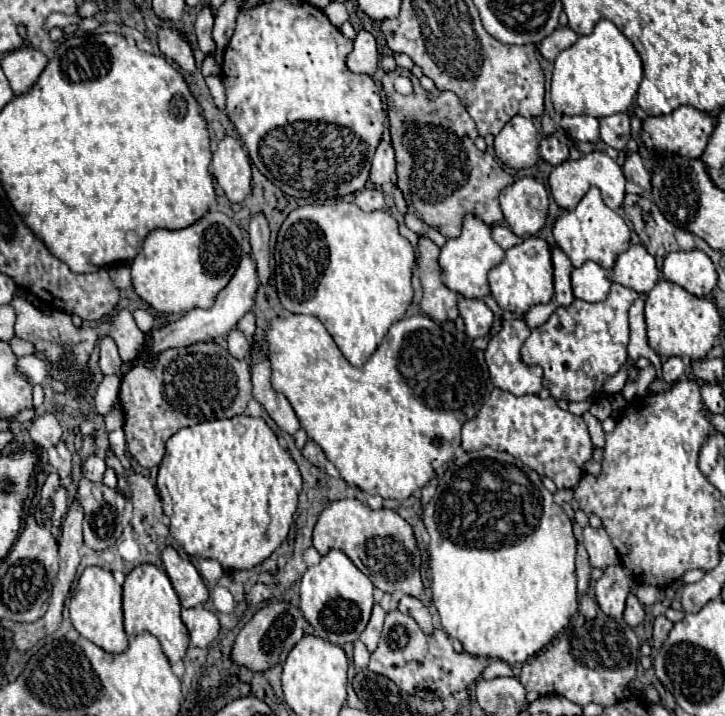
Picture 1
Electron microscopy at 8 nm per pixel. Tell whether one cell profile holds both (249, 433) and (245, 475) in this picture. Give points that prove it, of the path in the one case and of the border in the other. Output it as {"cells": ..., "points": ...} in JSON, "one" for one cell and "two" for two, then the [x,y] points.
{"cells":"one","points":[[244,474]]}

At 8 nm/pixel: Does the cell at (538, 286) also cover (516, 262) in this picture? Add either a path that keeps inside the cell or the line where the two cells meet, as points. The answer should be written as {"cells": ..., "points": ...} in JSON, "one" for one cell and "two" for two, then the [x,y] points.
{"cells":"one","points":[[524,275]]}

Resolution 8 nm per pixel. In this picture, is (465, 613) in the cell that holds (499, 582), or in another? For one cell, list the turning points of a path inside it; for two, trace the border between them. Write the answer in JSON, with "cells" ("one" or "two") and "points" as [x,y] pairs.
{"cells":"one","points":[[481,600]]}

